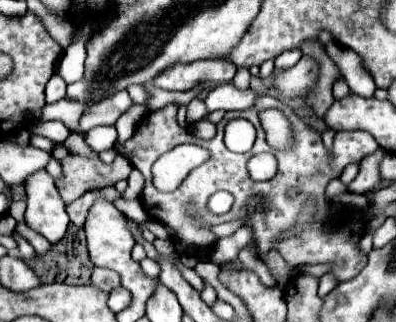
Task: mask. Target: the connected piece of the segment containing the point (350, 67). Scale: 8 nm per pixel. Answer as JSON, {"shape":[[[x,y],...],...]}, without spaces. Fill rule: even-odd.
{"shape":[[[334,41],[327,43],[325,50],[346,79],[351,92],[364,98],[374,96],[377,87],[371,75],[363,69],[359,55],[354,54],[351,49],[342,49],[342,46]]]}

